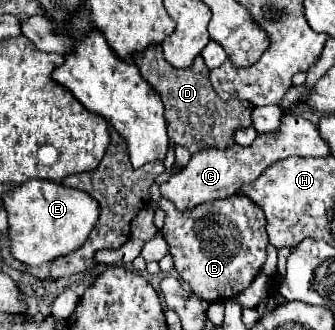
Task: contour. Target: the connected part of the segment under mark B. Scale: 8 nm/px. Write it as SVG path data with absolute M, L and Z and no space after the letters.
M244 194L206 202L186 212L178 212L164 198L158 204L150 202L150 206L160 206L166 212L162 234L170 244L174 266L182 280L190 284L190 290L204 302L220 302L238 296L244 288L250 286L266 262L266 218L262 208L254 206L254 202L244 198Z

